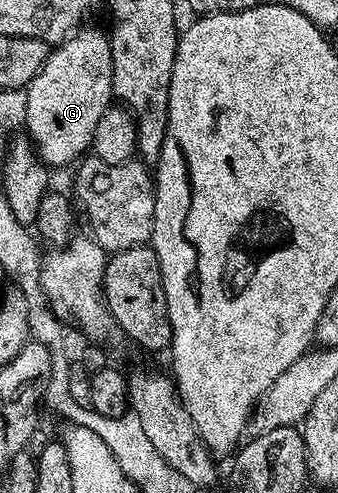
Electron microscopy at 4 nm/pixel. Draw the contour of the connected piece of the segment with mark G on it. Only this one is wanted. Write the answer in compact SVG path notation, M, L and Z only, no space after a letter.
M89 28L78 29L63 44L56 46L26 88L27 107L23 125L25 129L29 128L27 137L33 148L37 150L37 156L49 167L69 164L72 166L78 158L90 152L95 127L99 119L103 119L103 115L114 100L110 34L106 30L104 33L101 29Z

